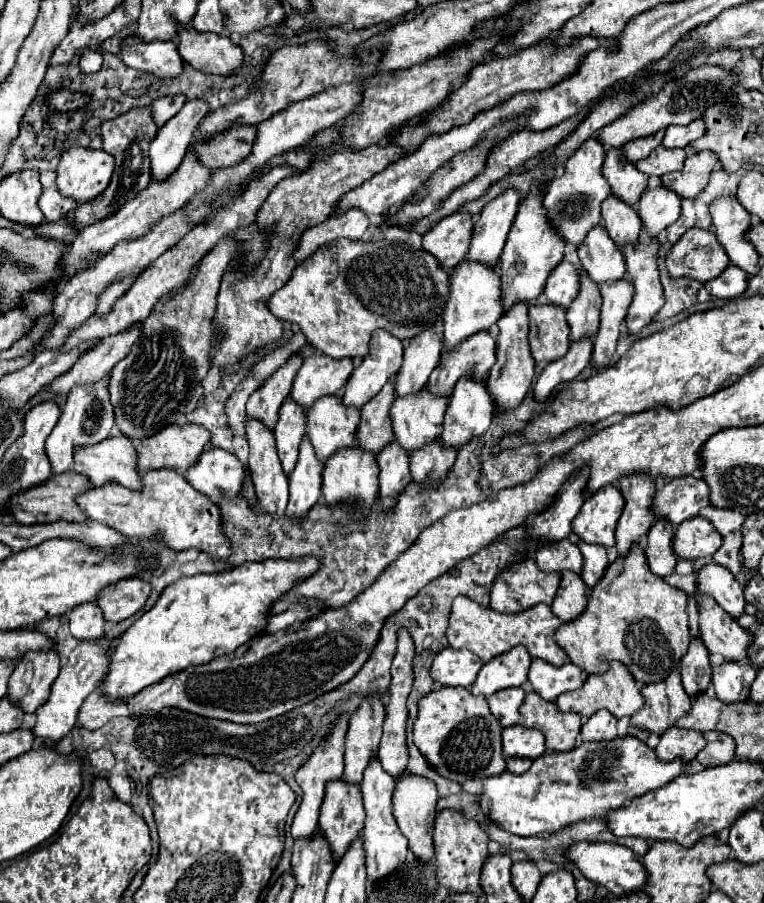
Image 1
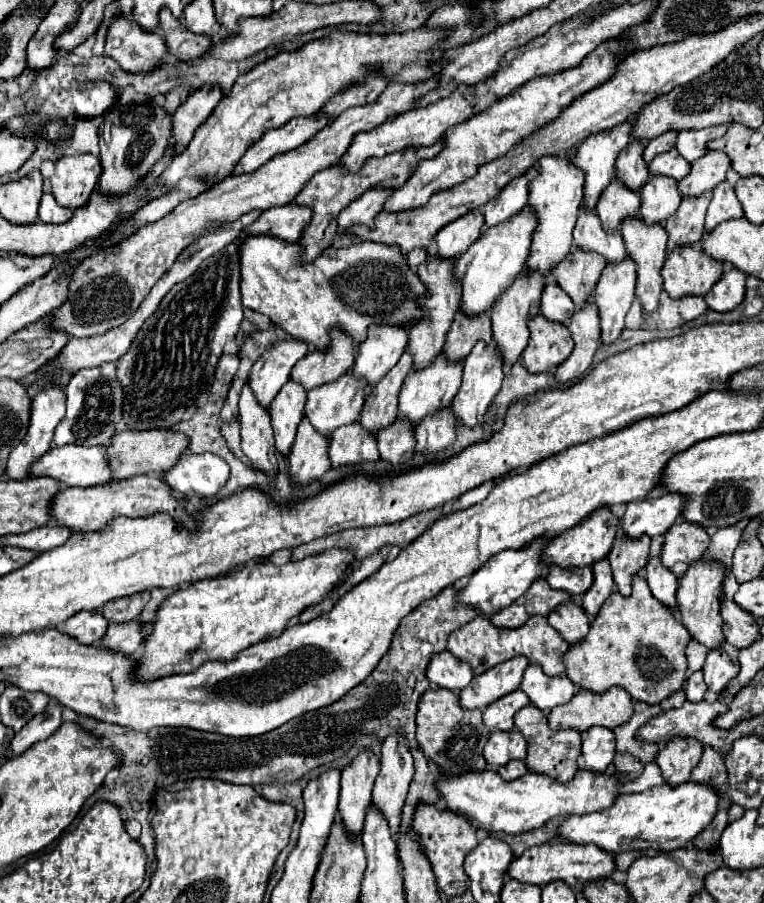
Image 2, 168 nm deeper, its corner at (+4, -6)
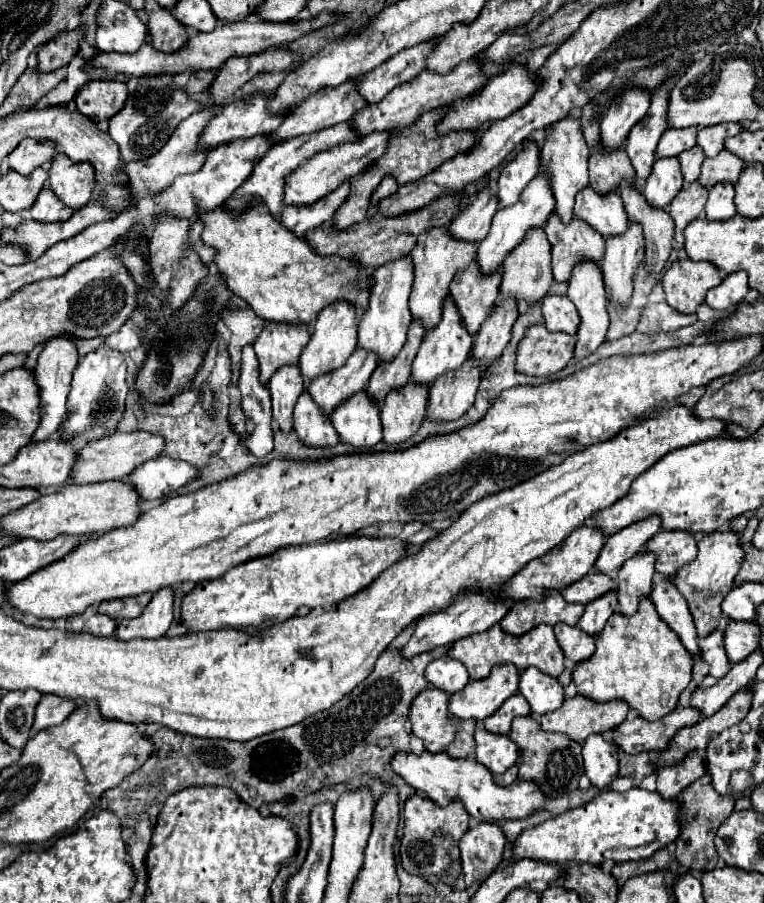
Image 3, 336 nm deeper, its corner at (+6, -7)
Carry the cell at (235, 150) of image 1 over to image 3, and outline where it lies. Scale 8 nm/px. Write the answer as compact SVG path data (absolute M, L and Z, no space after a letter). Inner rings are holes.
M355 79L353 81L347 81L335 89L323 89L319 91L317 95L309 97L305 103L301 103L293 113L289 113L281 127L273 133L273 137L279 139L279 143L291 139L291 137L297 137L297 135L303 135L303 133L315 133L315 131L321 131L325 127L331 127L331 125L337 125L337 123L343 123L343 121L349 121L355 113L359 113L363 107L367 105L365 99L359 99L359 93L355 91Z

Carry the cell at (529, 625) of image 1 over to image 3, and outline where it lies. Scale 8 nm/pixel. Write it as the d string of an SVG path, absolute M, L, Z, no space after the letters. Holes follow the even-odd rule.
M493 625L485 633L477 633L477 635L465 637L461 641L455 641L447 655L461 661L467 667L471 681L485 679L489 675L491 667L501 665L501 663L513 663L519 671L523 671L527 667L537 667L539 671L543 671L543 673L547 673L551 677L559 677L563 673L563 669L565 669L563 651L555 641L553 627L549 627L549 625L539 625L539 627L531 629L529 633L525 633L521 637L513 637L513 635L505 633L499 625Z

